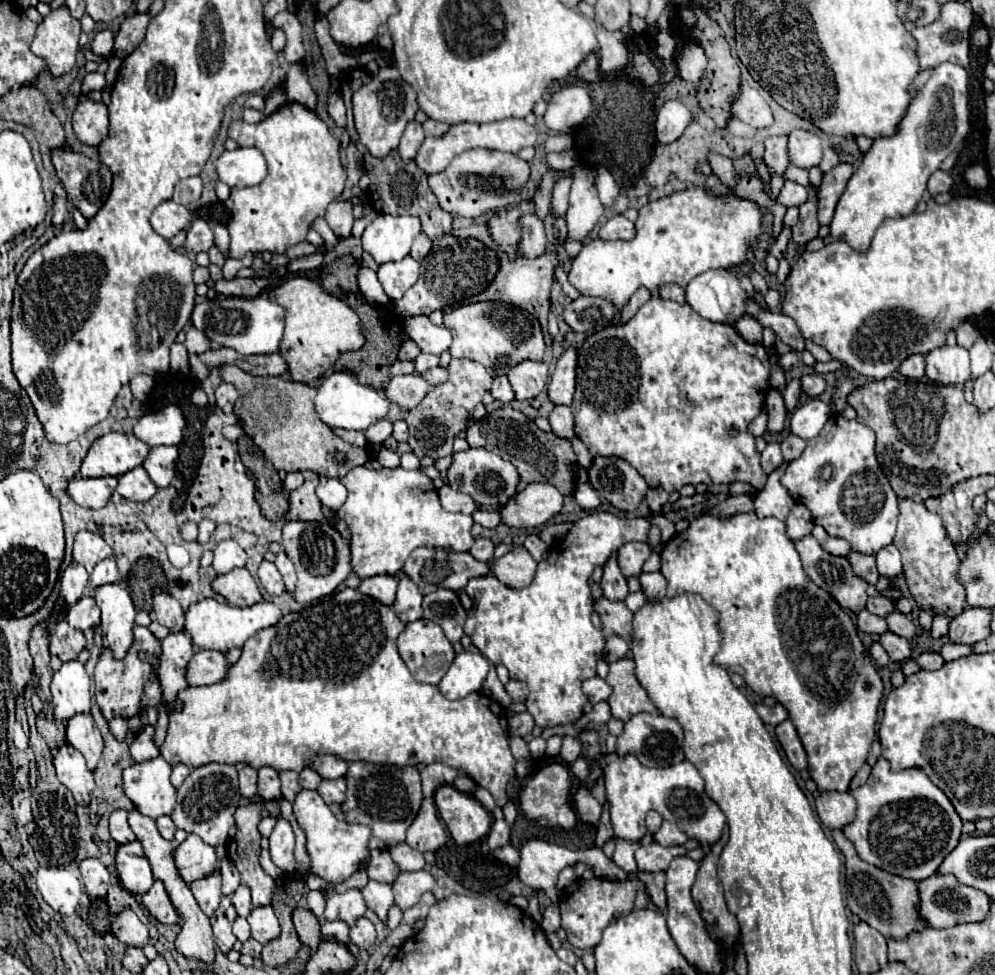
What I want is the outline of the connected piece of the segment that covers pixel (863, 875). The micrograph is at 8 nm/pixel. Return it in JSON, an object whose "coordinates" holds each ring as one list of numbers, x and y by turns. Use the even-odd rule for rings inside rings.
{"coordinates":[[833,829,831,835,833,835,837,847,841,849,841,853,845,855,847,905,849,905,851,913,859,915,861,921,865,921,873,929,881,931,881,935,885,935,887,939,891,939,891,937,893,939,909,939,911,933,921,933,923,929,929,927,929,923,919,913,919,905,921,905,919,883,915,883,913,879,891,875,887,871,881,871,881,869,861,861,855,853,853,843,839,829]]}

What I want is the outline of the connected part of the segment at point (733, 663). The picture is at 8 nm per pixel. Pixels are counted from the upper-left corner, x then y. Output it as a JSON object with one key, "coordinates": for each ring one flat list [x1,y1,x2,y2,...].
{"coordinates":[[739,513,731,519,697,517,687,531,673,535,665,543,661,551,661,573,669,583,669,597,695,591,721,613,723,643,715,655,715,663,723,665,729,673,741,673,757,695,773,697,787,709,807,751,807,771,819,791,847,791,853,775,867,761,875,737,883,681,851,617,827,591,805,575,799,553,785,535,785,523,775,517,759,519,755,513]]}

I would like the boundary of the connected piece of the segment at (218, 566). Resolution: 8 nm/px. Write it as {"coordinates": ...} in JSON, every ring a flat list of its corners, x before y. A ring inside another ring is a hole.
{"coordinates":[[233,539,217,543,213,555,215,555,213,557,213,569,217,573,229,573,235,567,245,567,245,561,247,561,245,551]]}

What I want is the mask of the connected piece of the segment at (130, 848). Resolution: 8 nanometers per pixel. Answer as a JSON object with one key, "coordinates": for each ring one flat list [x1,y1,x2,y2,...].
{"coordinates":[[137,839,133,843,119,845,119,849,115,853,115,865,117,865,117,877,129,893,143,895,153,885,149,861,145,859,143,847]]}

